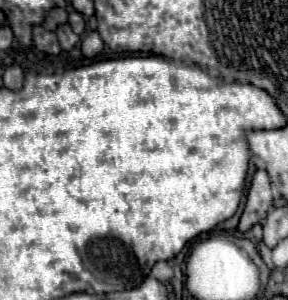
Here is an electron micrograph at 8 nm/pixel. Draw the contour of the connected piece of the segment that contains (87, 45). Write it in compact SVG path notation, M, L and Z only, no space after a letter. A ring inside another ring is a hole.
M92 31L83 40L83 46L81 46L81 52L87 56L87 58L93 58L100 54L103 50L104 43L97 31Z

